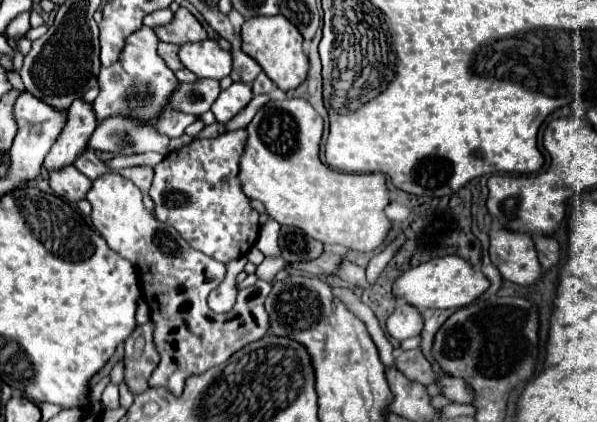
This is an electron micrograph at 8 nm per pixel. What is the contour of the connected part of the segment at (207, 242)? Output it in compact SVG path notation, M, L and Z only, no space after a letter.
M236 129L236 131L226 131L212 139L196 139L186 147L170 151L154 167L154 179L148 191L148 195L154 201L154 215L158 217L158 221L174 227L182 235L182 239L186 239L194 249L202 251L204 255L220 263L228 263L232 259L246 255L258 237L260 215L256 209L252 209L250 199L242 193L238 181L238 161L246 145L246 139L248 139L246 129Z

